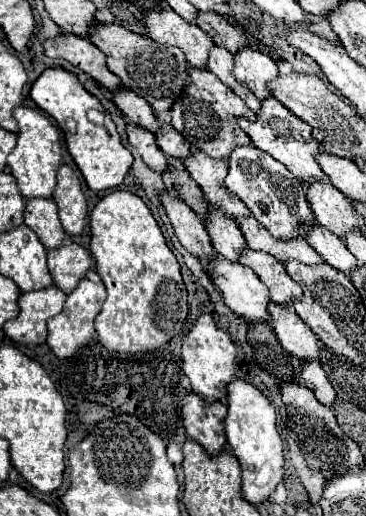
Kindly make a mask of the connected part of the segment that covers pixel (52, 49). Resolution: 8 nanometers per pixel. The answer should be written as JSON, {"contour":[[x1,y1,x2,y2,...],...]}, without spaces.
{"contour":[[61,33,55,39,47,39,43,43,43,49,47,57,67,59,71,65,91,75,95,81,99,81,109,91,111,87,123,87,121,79,117,75,111,75,111,71,107,69,105,55,89,39]]}

